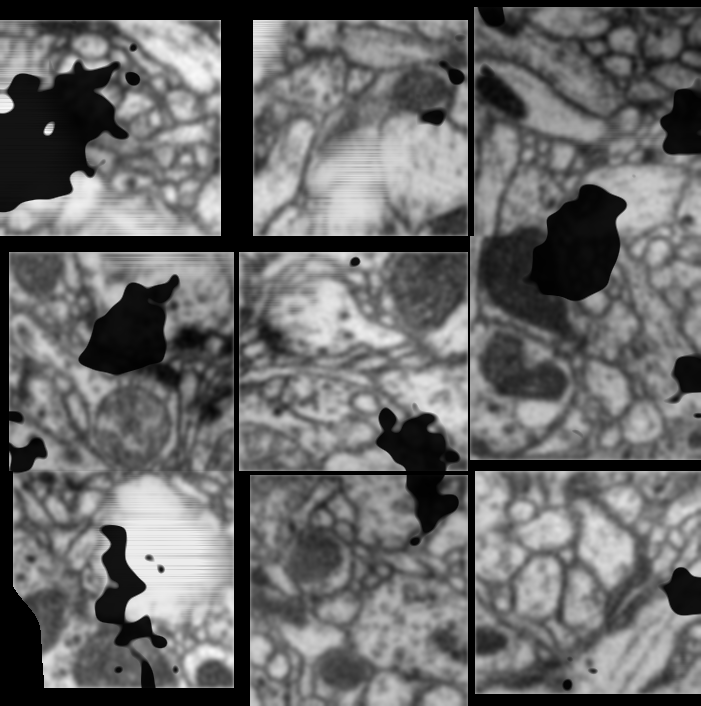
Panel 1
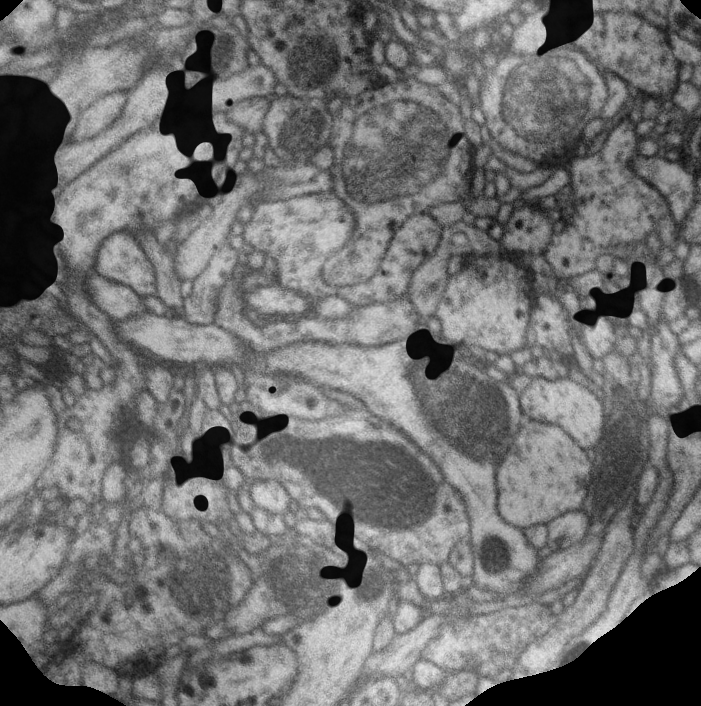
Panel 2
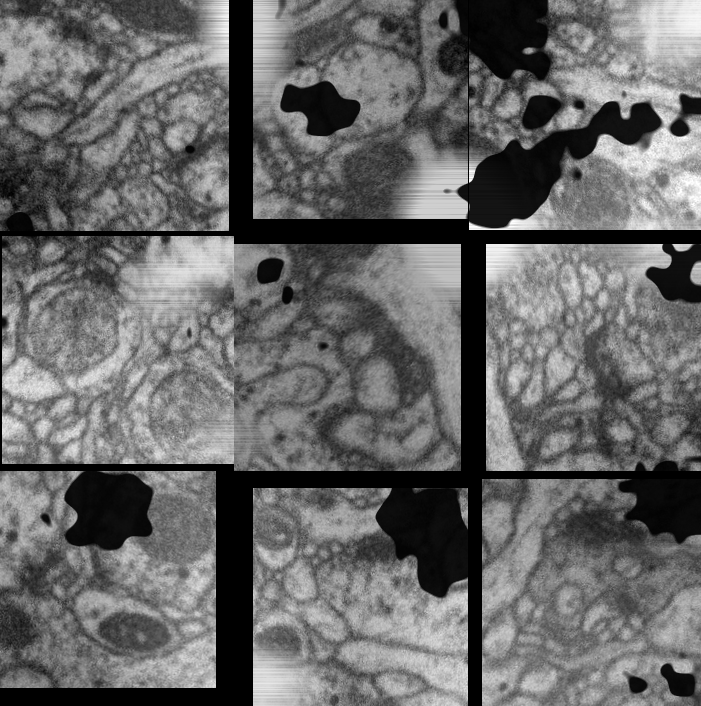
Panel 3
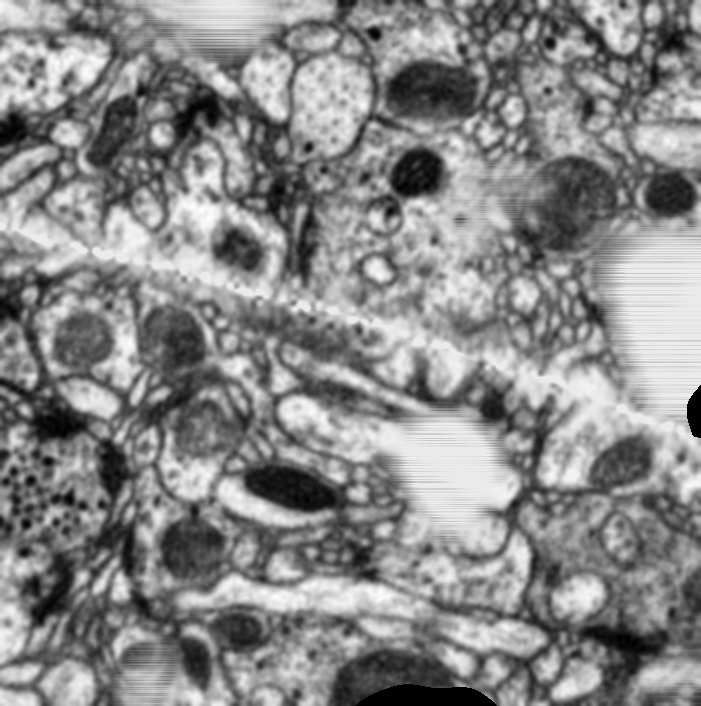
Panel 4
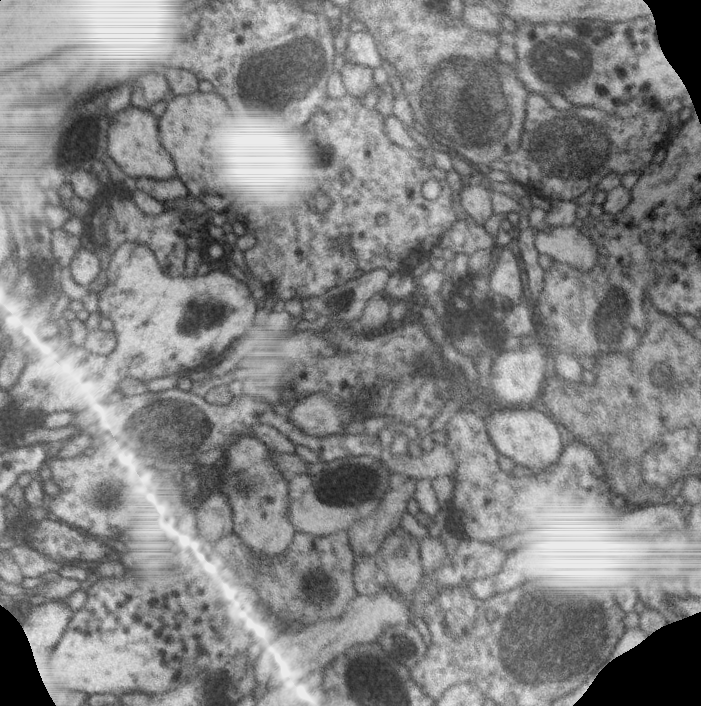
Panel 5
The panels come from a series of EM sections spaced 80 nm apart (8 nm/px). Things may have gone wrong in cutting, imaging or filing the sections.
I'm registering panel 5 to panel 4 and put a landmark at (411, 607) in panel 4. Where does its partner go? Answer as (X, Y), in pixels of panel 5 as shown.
(513, 551)

